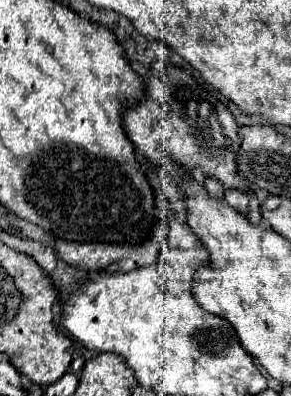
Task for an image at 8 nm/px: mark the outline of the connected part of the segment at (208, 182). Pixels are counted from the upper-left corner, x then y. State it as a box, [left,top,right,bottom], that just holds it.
[205,179,223,199]

